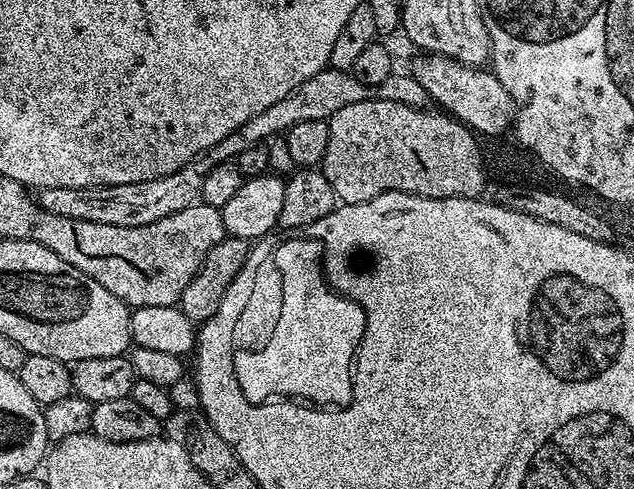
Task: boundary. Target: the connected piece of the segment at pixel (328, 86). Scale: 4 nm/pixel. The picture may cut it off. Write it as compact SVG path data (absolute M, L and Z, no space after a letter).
M330 66L318 74L314 74L306 82L302 82L302 85L298 86L297 90L291 91L286 98L282 98L281 101L276 102L262 113L256 114L254 118L250 118L246 125L240 126L238 130L227 135L221 142L218 142L217 146L212 146L208 150L208 156L212 156L212 160L216 160L217 166L231 163L235 161L238 154L250 150L256 144L261 144L272 137L285 133L300 121L328 120L338 110L342 110L343 106L352 106L357 102L371 99L402 102L403 105L423 109L431 103L430 96L411 73L400 74L400 72L394 72L372 89L364 83L358 82L351 73L338 71Z

